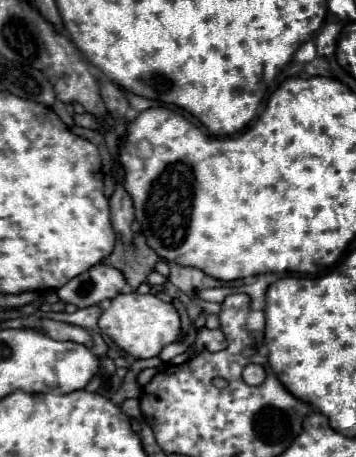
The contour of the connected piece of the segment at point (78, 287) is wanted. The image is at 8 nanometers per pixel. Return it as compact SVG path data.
M97 264L91 270L71 278L71 282L67 282L67 286L61 286L57 294L63 302L71 302L77 308L87 308L115 298L123 286L125 278L117 268Z

